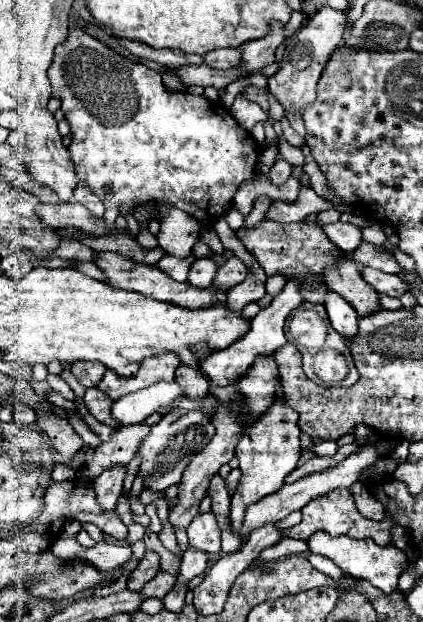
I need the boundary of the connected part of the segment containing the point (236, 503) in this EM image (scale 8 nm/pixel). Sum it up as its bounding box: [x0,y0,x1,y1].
[232,401,300,535]

